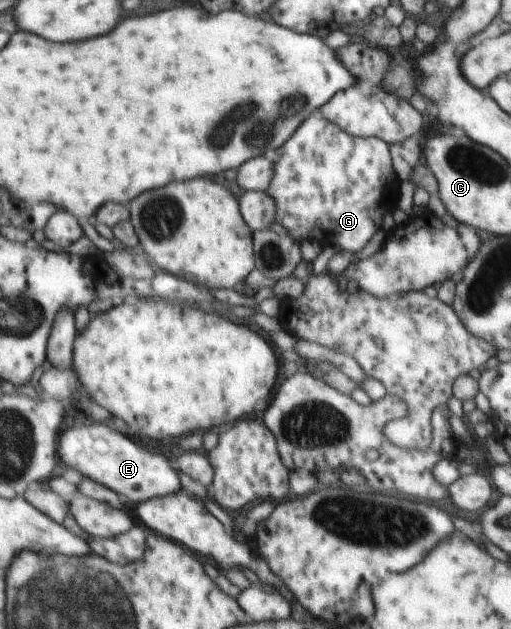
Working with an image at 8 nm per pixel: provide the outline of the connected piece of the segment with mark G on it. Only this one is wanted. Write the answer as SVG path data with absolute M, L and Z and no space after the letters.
M319 110L293 132L277 154L274 177L265 192L276 204L276 221L298 242L308 239L324 247L337 245L355 254L382 228L389 206L391 210L398 206L401 180L391 164L390 145L375 137L351 136L321 118Z

